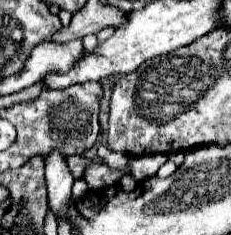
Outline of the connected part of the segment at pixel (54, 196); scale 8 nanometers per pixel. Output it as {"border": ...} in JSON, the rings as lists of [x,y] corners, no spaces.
{"border":[[[51,151],[45,157],[45,183],[49,191],[49,207],[55,215],[59,215],[59,209],[71,201],[71,185],[73,175],[67,165],[67,157],[59,151]]]}

